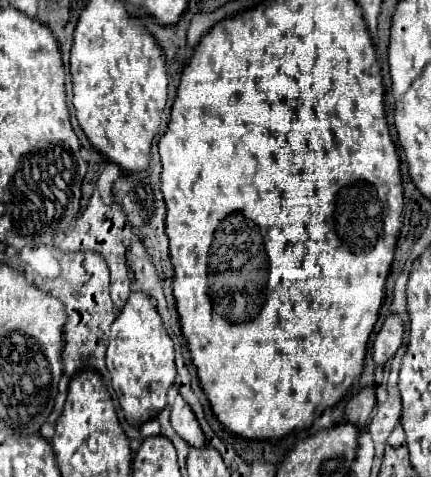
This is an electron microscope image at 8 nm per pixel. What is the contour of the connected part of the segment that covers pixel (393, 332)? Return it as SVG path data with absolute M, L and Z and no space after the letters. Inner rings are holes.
M388 317L382 325L382 331L376 335L372 347L372 359L376 367L384 367L394 357L402 343L402 335L404 335L402 321L398 317Z

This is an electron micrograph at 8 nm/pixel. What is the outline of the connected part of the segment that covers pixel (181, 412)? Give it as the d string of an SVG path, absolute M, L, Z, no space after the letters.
M178 393L172 405L172 415L170 415L172 427L174 431L188 443L194 447L202 447L206 443L206 437L198 425L198 419L192 411L192 407L184 401L184 397Z

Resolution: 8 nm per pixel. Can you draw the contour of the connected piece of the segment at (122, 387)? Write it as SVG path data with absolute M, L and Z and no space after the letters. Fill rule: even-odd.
M132 293L110 329L106 365L112 375L112 387L128 423L140 427L166 407L166 391L174 383L174 345L168 337L156 305L146 293Z

